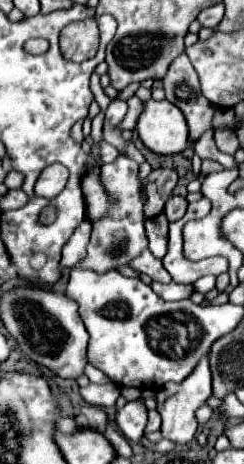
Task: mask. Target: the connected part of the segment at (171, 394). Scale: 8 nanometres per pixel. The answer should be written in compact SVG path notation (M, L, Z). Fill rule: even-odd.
M205 356L205 358L201 358L197 368L181 384L171 382L171 384L165 384L163 388L159 388L159 392L157 392L157 410L163 418L163 424L161 424L163 438L169 438L177 444L191 442L195 432L197 432L195 412L209 400L209 396L211 396L211 372L209 372L209 364L207 364L207 356Z

